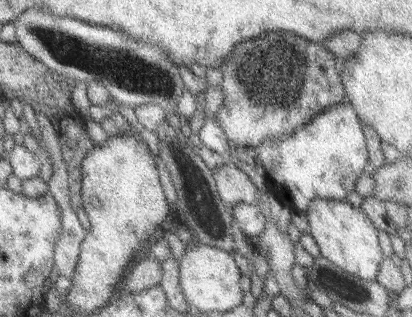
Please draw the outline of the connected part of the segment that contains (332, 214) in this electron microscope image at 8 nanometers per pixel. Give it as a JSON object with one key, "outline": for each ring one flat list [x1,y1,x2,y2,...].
{"outline":[[314,199,306,209,307,234,318,246,320,257,340,270,368,281,374,281,382,253,376,238,377,228,359,208,346,201]]}

